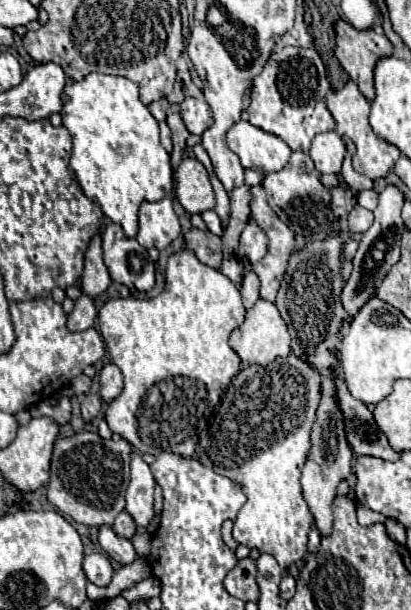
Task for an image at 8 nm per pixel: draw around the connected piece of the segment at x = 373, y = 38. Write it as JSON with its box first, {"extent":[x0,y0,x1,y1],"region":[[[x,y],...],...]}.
{"extent":[336,20,392,100],"region":[[[344,20],[336,26],[336,58],[350,78],[358,84],[366,100],[374,100],[374,66],[380,58],[392,54],[392,44],[384,34],[376,30],[356,30]]]}

